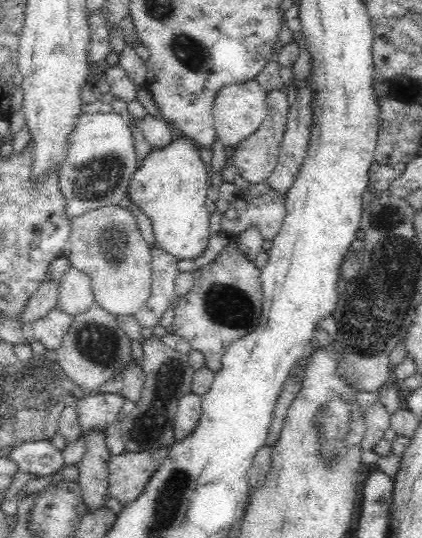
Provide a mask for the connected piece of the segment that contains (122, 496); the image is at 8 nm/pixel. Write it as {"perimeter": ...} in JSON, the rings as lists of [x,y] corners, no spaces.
{"perimeter":[[[169,449],[113,455],[109,462],[109,494],[124,507],[135,502],[151,475],[168,458]]]}

